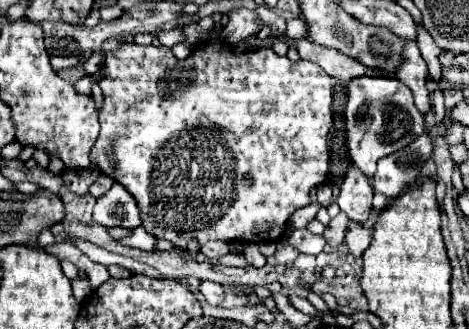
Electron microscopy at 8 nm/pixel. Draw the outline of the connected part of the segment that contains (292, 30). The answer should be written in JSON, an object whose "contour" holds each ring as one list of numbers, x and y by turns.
{"contour":[[297,18,287,22,286,33,291,38,304,38,306,36,305,20,303,18]]}

